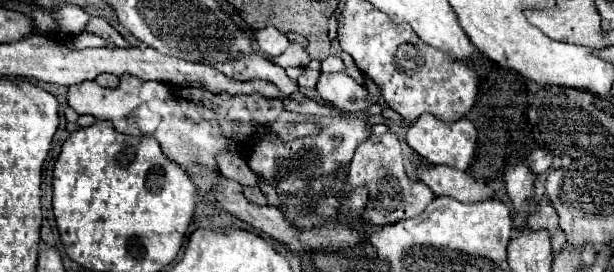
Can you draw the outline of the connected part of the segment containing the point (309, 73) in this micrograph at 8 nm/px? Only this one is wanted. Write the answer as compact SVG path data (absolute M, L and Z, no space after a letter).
M305 68L305 70L303 70L303 74L299 76L297 84L299 84L299 86L305 86L305 88L315 88L319 74L321 74L319 70L311 70L311 68Z

